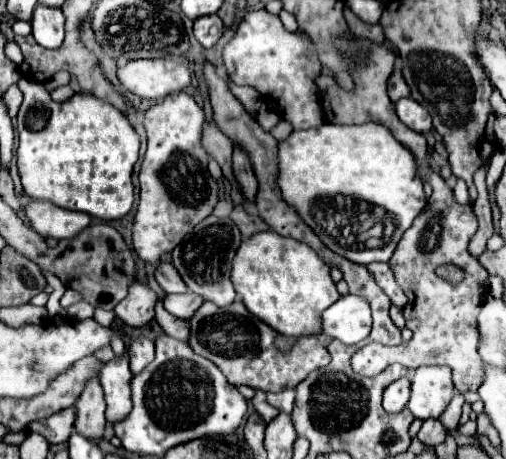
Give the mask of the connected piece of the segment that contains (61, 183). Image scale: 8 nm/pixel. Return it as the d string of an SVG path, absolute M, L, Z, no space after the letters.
M23 77L17 85L23 91L23 103L17 113L17 167L21 183L25 183L25 193L33 199L51 201L63 209L83 211L105 221L121 219L127 215L133 207L131 173L139 157L139 135L129 119L111 103L105 103L89 93L75 93L71 99L57 103L37 81Z

